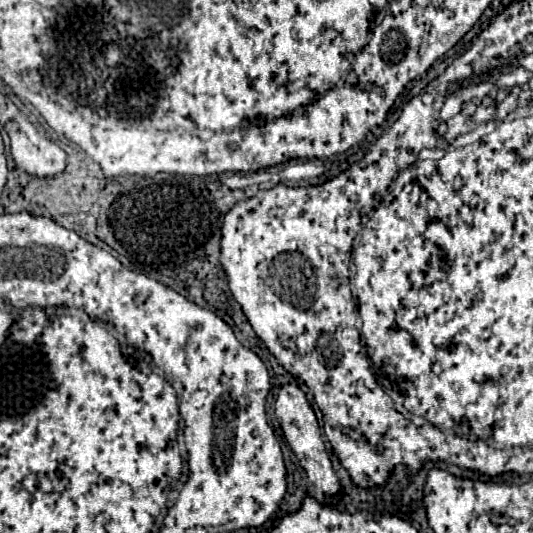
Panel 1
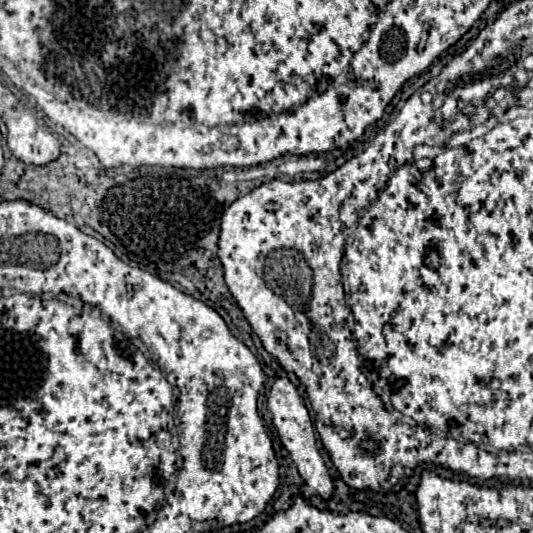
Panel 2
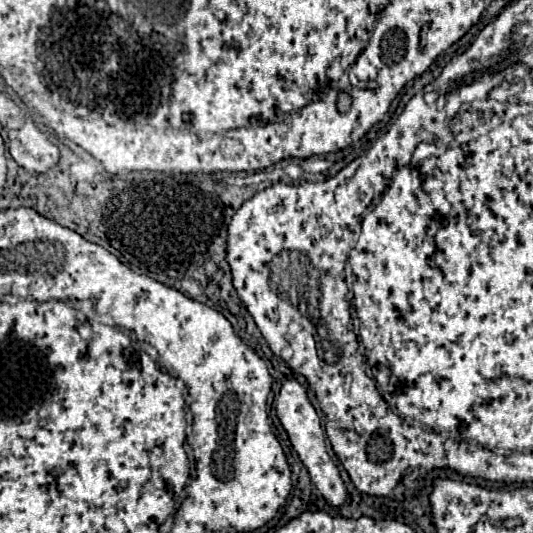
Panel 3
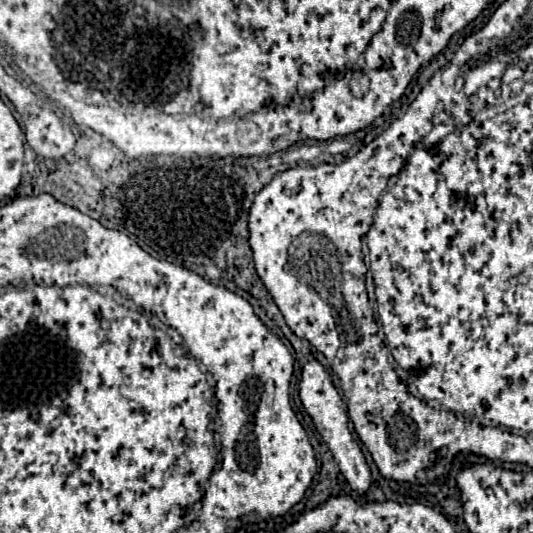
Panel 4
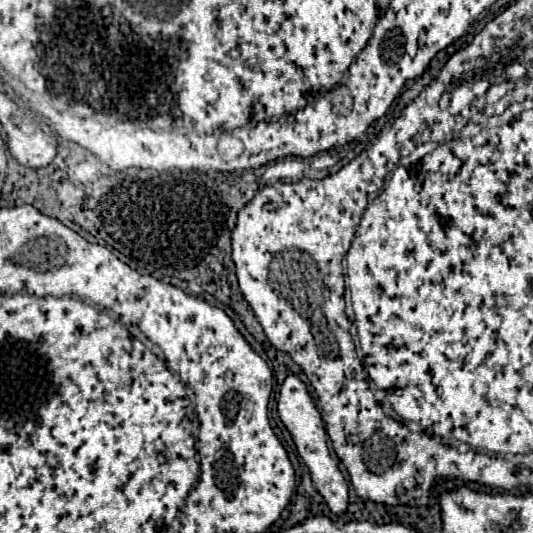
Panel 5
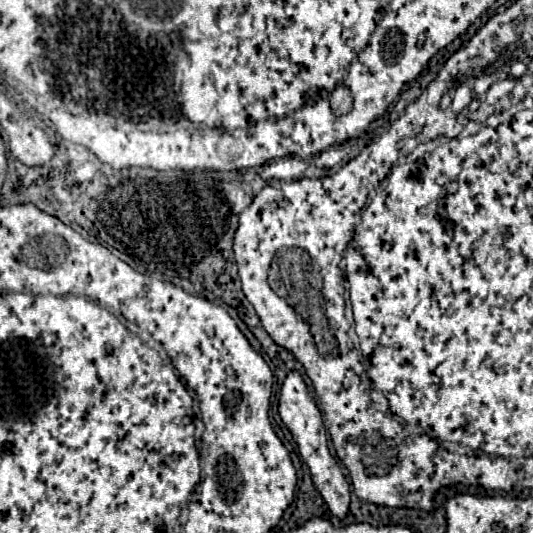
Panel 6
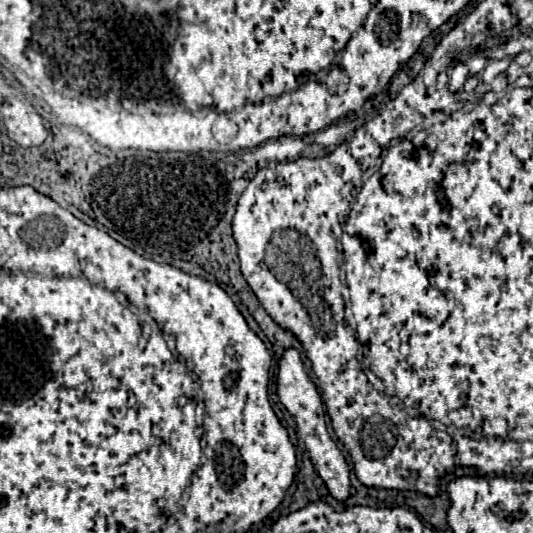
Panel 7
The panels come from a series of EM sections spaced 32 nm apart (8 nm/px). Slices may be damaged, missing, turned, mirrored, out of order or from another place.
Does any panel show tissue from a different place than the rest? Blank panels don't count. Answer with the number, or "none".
none

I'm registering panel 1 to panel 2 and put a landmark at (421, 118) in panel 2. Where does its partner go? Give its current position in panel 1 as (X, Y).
(423, 119)

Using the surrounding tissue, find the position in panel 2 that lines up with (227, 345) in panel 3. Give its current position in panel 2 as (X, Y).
(220, 340)

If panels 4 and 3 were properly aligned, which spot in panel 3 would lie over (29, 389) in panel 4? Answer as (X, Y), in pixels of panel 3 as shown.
(7, 401)

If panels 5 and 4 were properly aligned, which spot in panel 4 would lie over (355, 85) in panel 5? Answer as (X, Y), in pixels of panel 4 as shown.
(371, 67)

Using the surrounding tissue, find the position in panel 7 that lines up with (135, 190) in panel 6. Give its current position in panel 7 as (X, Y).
(131, 172)

